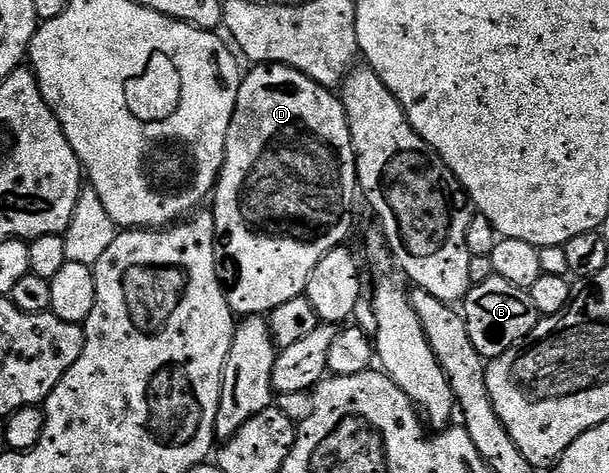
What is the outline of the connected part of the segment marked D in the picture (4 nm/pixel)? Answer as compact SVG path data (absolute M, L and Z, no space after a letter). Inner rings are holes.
M254 65L243 76L242 86L236 99L236 107L232 115L232 123L228 127L228 139L224 151L224 163L218 176L218 184L212 194L212 212L214 215L214 236L216 238L216 271L226 290L226 301L230 310L242 317L269 315L280 303L288 303L288 299L296 299L306 292L306 281L316 271L316 263L328 255L328 251L339 248L342 241L350 233L354 225L354 192L359 192L358 168L354 158L354 144L350 128L346 122L346 112L341 100L331 90L318 85L308 75L296 71L287 65Z

